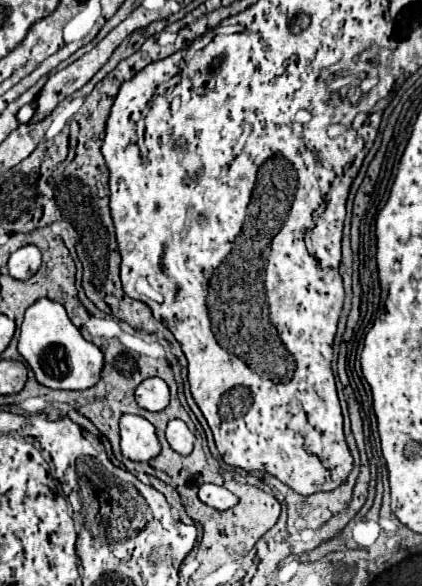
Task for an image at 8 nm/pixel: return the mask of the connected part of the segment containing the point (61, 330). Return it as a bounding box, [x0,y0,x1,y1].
[19,298,103,390]

